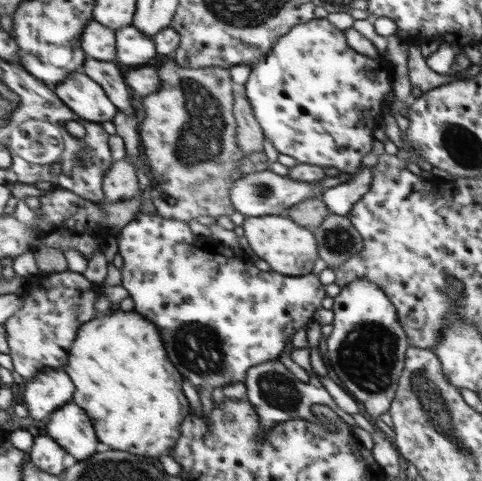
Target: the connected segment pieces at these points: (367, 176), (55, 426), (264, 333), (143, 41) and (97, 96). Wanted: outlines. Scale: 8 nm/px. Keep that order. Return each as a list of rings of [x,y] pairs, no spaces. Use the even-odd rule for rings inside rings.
[[[364,167],[348,182],[329,188],[323,194],[330,210],[334,214],[346,216],[350,214],[358,201],[371,189],[372,171]]]
[[[74,400],[52,414],[45,433],[55,438],[77,461],[94,457],[100,446],[92,418]]]
[[[155,210],[138,213],[135,219],[120,233],[118,242],[120,253],[124,258],[123,285],[131,292],[131,298],[136,304],[135,310],[148,317],[150,321],[156,322],[158,328],[162,328],[162,336],[166,340],[166,346],[170,348],[170,356],[174,356],[174,364],[178,364],[178,370],[186,372],[186,378],[190,378],[202,390],[206,388],[206,390],[214,392],[215,388],[228,387],[233,382],[241,382],[246,385],[252,368],[262,363],[268,363],[269,360],[279,359],[284,354],[288,342],[292,342],[296,332],[300,328],[304,328],[308,324],[308,320],[316,321],[316,312],[324,304],[324,292],[326,292],[324,288],[326,286],[322,284],[320,275],[312,273],[306,276],[286,276],[273,269],[270,271],[260,270],[244,253],[225,245],[214,236],[197,235],[190,222],[164,218],[164,216],[158,215]]]
[[[136,25],[117,31],[119,60],[128,66],[147,66],[158,56],[157,41],[142,32]]]
[[[84,70],[73,72],[55,91],[81,118],[90,122],[108,123],[118,116],[118,106],[107,90]]]

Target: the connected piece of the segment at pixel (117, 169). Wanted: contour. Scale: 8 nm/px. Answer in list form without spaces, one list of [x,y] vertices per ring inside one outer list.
[[[120,160],[115,161],[115,165],[110,169],[110,172],[107,172],[104,179],[104,188],[107,198],[110,201],[118,202],[118,201],[129,201],[136,197],[140,197],[142,192],[140,192],[140,178],[138,178],[138,168],[142,163],[138,166],[134,165],[134,163],[130,163],[128,160]]]

